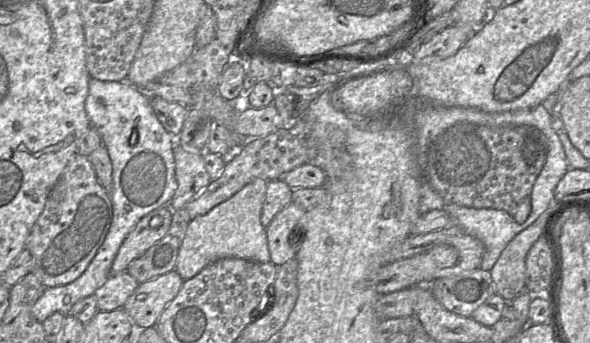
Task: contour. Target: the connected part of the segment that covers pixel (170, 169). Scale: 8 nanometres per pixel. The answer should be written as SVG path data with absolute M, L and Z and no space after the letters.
M91 77L85 111L91 125L97 129L112 162L111 227L95 257L77 279L66 285L46 288L35 302L31 313L40 323L55 312L67 315L76 302L94 295L112 274L112 263L130 232L148 213L169 204L177 189L173 152L177 137L160 123L146 92L128 81L101 81Z

